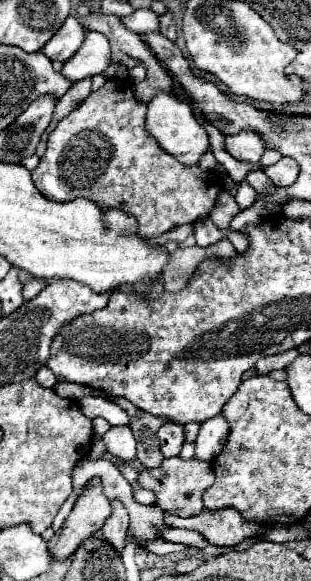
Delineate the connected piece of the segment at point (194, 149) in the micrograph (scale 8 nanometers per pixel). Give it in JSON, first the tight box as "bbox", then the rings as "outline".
{"bbox":[146,94,210,166],"outline":[[[156,94],[148,102],[146,128],[158,140],[158,144],[186,166],[198,166],[200,158],[210,150],[210,138],[200,120],[192,114],[192,108],[174,94]]]}

